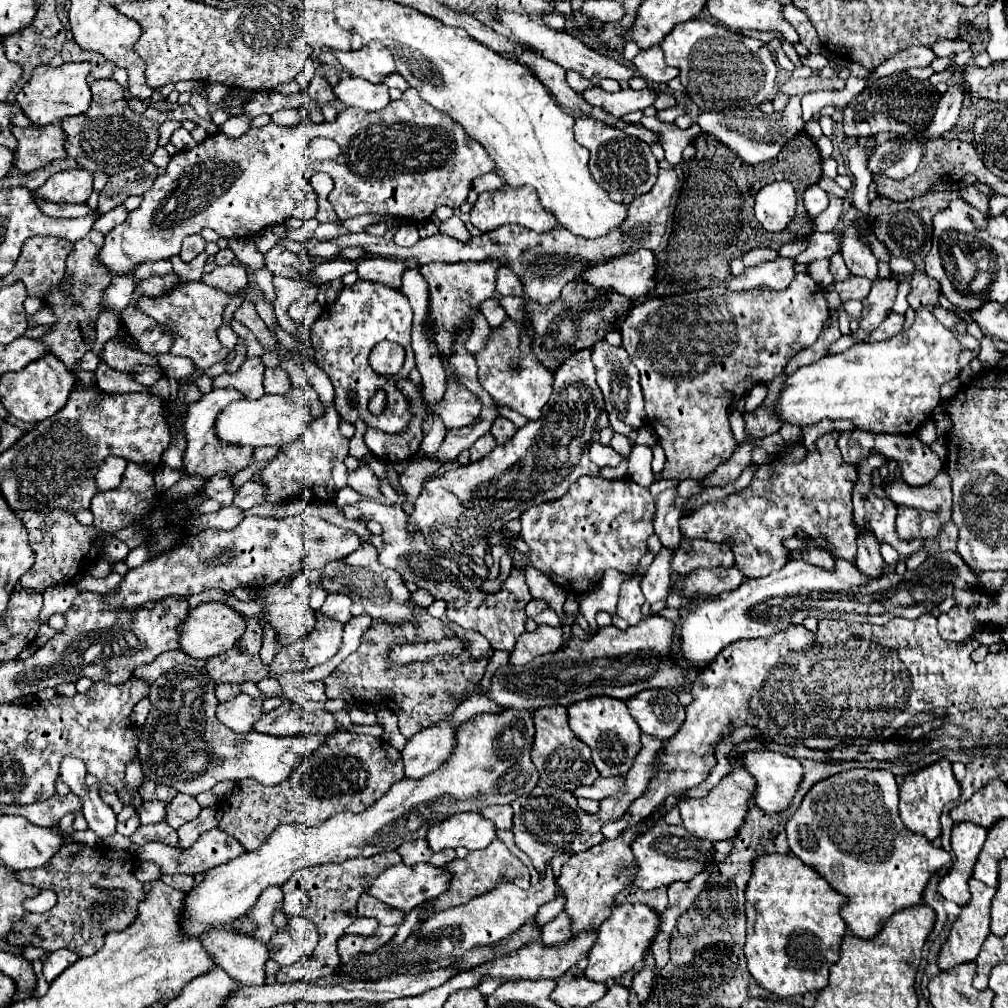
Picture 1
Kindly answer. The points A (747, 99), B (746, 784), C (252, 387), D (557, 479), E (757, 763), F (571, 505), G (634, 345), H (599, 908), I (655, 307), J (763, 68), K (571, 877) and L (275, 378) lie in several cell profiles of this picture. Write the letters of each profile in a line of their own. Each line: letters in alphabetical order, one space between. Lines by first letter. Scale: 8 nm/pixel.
A J
B
C
D
E
F
G I
H K
L

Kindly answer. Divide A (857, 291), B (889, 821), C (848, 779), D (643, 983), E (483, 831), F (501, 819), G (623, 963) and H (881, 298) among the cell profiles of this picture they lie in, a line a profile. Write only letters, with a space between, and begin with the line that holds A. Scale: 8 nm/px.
A
B C
D
E
F
G
H

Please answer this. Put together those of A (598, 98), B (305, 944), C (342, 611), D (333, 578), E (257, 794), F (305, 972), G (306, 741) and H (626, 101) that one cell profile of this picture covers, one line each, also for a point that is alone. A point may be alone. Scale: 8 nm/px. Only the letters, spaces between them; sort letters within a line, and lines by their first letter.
A H
B
C
D
E
F
G

